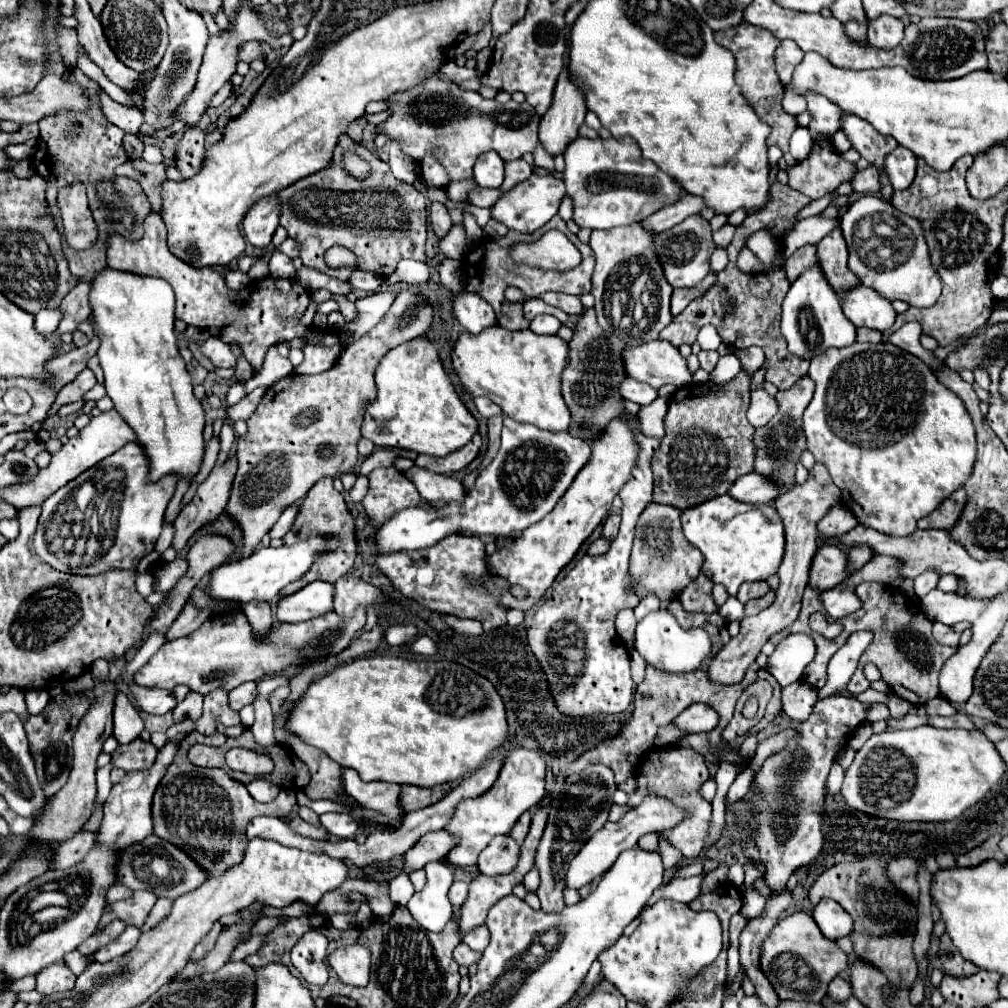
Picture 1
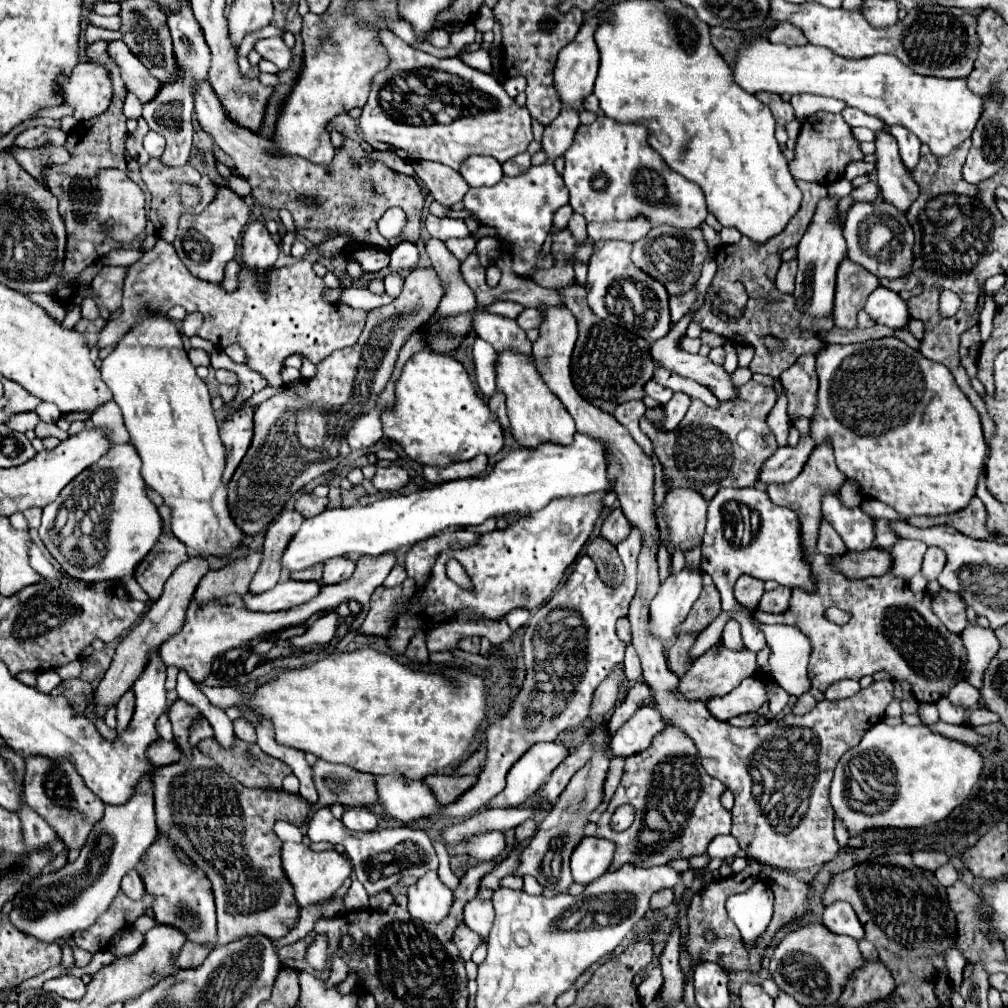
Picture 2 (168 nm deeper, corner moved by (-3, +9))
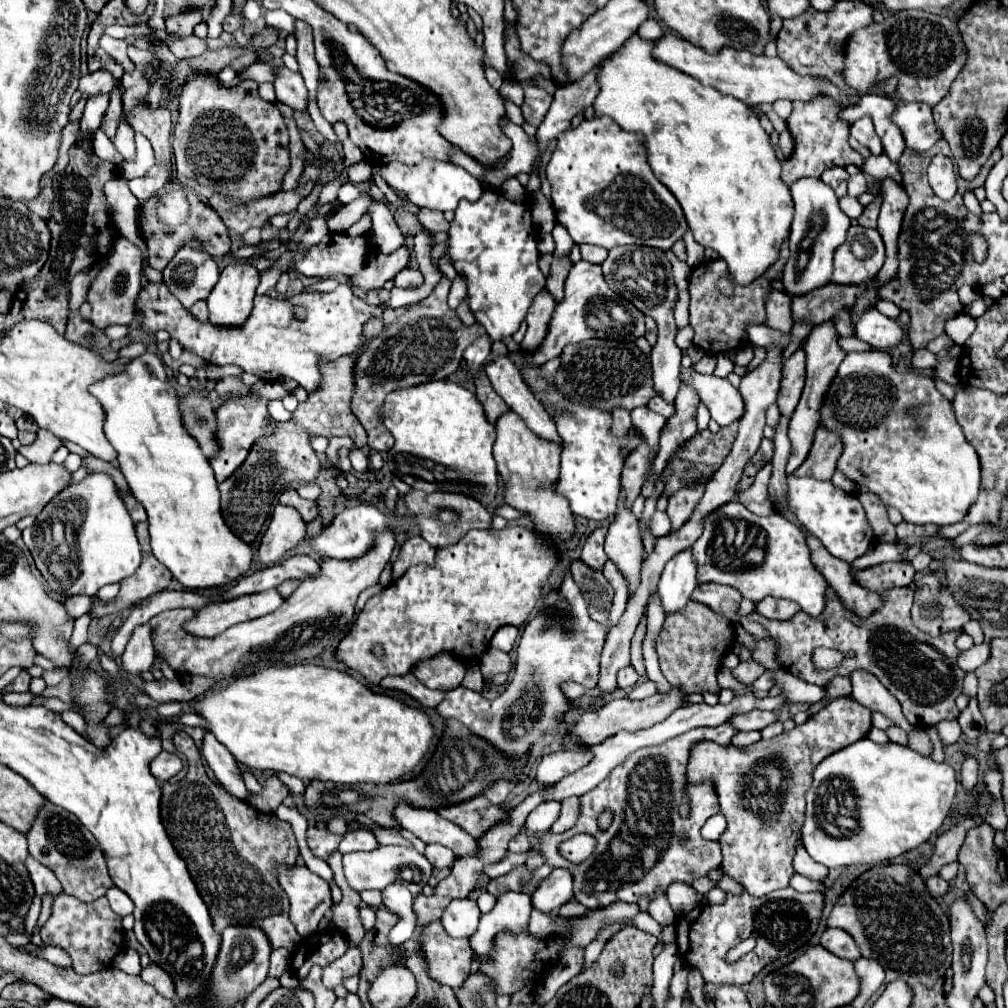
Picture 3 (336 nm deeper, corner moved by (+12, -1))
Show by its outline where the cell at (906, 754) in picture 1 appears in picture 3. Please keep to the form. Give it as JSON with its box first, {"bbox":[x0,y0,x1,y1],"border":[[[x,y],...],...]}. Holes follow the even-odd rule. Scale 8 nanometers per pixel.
{"bbox":[801,738,956,868],"border":[[[863,738],[861,742],[855,742],[827,756],[815,768],[813,784],[805,792],[807,808],[805,822],[801,828],[803,846],[815,862],[827,868],[843,868],[851,864],[877,864],[897,858],[899,854],[923,844],[933,832],[941,828],[953,804],[956,789],[956,772],[949,764],[937,764],[931,758],[923,758],[921,754],[905,746],[883,746],[871,742],[869,738]]]}

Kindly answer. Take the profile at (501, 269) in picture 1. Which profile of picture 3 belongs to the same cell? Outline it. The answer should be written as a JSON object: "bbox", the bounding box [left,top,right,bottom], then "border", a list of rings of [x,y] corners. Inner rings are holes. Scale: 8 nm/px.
{"bbox":[455,300,475,326],"border":[[[463,300],[463,304],[459,304],[455,312],[457,312],[457,318],[459,318],[465,326],[473,326],[473,324],[475,324],[475,318],[473,318],[473,312],[469,310],[469,306],[467,306],[467,300]]]}

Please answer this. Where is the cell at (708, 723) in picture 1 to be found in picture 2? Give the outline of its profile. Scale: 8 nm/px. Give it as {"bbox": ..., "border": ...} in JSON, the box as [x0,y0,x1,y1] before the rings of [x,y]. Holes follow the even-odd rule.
{"bbox":[706,676,766,722],"border":[[[752,676],[746,678],[728,696],[714,696],[712,700],[708,700],[706,708],[712,712],[712,716],[726,722],[738,714],[756,712],[764,702],[766,702],[764,682],[758,676]]]}

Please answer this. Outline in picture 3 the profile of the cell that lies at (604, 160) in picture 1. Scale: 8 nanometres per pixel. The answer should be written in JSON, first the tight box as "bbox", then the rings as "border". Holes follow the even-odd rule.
{"bbox":[547,116,687,250],"border":[[[593,116],[577,128],[569,128],[557,136],[557,148],[547,164],[547,180],[551,184],[551,200],[555,218],[565,226],[575,244],[593,244],[601,248],[613,246],[653,246],[669,250],[687,232],[687,220],[675,196],[655,178],[645,150],[645,138],[639,132],[625,132],[611,118]]]}

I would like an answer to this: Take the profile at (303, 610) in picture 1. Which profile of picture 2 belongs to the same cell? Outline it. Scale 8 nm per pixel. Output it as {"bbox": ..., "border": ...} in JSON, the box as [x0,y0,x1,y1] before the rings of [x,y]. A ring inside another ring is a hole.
{"bbox":[244,580,322,612],"border":[[[316,580],[310,582],[278,582],[272,590],[262,594],[244,594],[244,604],[250,610],[256,612],[280,612],[290,610],[294,606],[300,606],[312,598],[316,598],[316,592],[320,592],[322,584]]]}

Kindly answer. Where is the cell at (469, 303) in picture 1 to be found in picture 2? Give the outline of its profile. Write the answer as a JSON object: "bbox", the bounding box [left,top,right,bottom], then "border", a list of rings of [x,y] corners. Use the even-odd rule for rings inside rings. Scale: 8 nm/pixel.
{"bbox":[472,312,532,352],"border":[[[474,312],[472,328],[482,340],[492,344],[496,352],[532,352],[532,342],[526,338],[526,332],[516,324],[516,320],[508,320],[506,316],[496,316],[492,312]]]}

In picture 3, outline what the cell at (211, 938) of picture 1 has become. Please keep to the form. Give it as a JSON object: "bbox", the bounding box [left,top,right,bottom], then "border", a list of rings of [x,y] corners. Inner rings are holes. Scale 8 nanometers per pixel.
{"bbox":[141,964,175,1000],"border":[[[149,964],[147,968],[143,968],[141,978],[143,978],[145,982],[149,982],[151,986],[155,986],[155,990],[157,990],[159,994],[163,994],[165,998],[169,998],[169,1000],[175,998],[175,986],[173,986],[171,976],[169,976],[165,970],[161,970],[157,964]]]}

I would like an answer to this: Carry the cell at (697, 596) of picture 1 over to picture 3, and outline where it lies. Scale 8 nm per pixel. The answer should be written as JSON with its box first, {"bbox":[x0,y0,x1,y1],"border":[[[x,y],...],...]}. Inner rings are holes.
{"bbox":[655,602,733,694],"border":[[[687,602],[685,610],[677,614],[667,614],[665,624],[655,640],[655,652],[659,656],[663,676],[671,686],[679,688],[683,694],[721,690],[715,674],[721,666],[721,660],[733,650],[733,646],[733,622],[699,602]]]}

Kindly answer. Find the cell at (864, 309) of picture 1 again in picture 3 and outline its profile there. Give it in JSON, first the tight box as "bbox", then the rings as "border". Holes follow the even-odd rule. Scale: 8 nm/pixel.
{"bbox":[857,310,903,350],"border":[[[869,310],[857,322],[857,338],[867,342],[873,350],[889,350],[901,342],[903,328],[897,320]]]}

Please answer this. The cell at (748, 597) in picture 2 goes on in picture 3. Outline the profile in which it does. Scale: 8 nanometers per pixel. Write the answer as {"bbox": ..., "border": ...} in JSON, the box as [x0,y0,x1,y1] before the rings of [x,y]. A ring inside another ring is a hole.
{"bbox":[691,582,741,620],"border":[[[707,582],[707,584],[697,586],[697,590],[693,590],[691,600],[709,606],[711,610],[727,616],[729,620],[737,620],[737,608],[741,602],[741,594],[735,588]]]}

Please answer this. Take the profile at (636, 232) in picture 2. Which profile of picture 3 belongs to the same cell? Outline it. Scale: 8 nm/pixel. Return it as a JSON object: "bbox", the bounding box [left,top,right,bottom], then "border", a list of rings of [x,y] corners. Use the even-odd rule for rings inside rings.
{"bbox":[581,244,607,264],"border":[[[581,244],[581,254],[583,254],[583,260],[593,262],[593,264],[603,264],[603,260],[607,258],[607,250],[605,248],[591,246],[591,244]]]}

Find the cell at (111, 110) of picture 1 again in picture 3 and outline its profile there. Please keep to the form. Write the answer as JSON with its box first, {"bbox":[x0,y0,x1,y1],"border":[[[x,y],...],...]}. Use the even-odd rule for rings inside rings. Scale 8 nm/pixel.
{"bbox":[93,130,123,166],"border":[[[95,130],[93,132],[93,148],[95,148],[95,154],[101,158],[101,160],[107,160],[107,162],[113,162],[115,166],[119,166],[123,162],[121,154],[113,148],[113,142],[105,136],[105,132],[101,130]]]}

